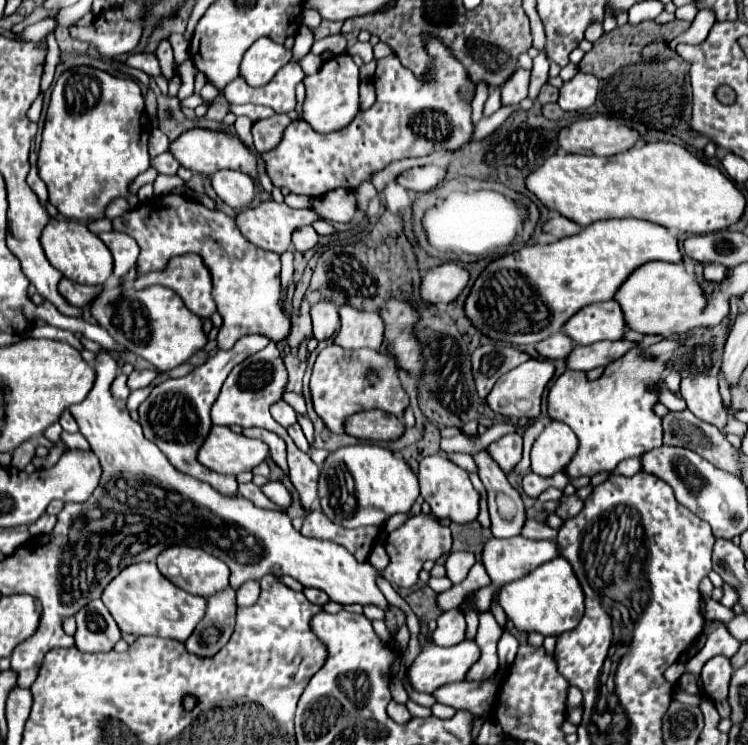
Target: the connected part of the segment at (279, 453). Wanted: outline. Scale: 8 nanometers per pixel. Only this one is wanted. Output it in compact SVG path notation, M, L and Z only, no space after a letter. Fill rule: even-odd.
M248 427L242 431L244 435L248 437L254 437L254 439L260 439L264 443L268 443L270 447L270 457L284 469L288 471L288 465L286 465L286 443L282 437L278 437L276 433L268 431L268 429L260 429L260 427Z

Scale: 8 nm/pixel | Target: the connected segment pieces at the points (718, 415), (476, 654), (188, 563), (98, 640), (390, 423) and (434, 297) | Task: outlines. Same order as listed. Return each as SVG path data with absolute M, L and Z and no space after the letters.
M684 377L680 395L696 417L716 425L720 431L726 427L726 409L722 407L716 377Z
M422 639L422 653L416 657L408 675L416 691L434 693L446 683L464 681L468 669L480 659L480 649L472 639L454 647L430 645Z
M174 545L168 547L166 551L162 551L156 559L158 569L164 577L168 577L176 587L192 593L192 595L200 595L200 597L210 597L218 591L222 591L224 587L228 587L228 577L230 577L230 569L226 563L222 563L220 559L208 555L202 549L190 547L189 545Z
M100 599L82 607L76 613L76 623L78 623L78 629L76 629L74 641L76 641L76 647L84 653L112 651L116 641L120 641L122 637L116 621L112 619L112 615L108 613L106 605Z
M380 409L362 411L348 419L348 435L368 441L394 441L404 435L406 427L402 417L384 413Z
M446 263L426 273L426 277L422 279L420 293L428 303L450 303L458 299L458 295L468 285L468 279L470 273L464 267L456 263Z

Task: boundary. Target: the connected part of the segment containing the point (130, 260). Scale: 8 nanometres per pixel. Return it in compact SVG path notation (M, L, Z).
M110 231L110 233L100 233L100 239L106 243L106 247L110 249L112 257L114 257L114 271L112 275L116 279L122 279L136 263L138 259L138 243L124 233L118 231Z

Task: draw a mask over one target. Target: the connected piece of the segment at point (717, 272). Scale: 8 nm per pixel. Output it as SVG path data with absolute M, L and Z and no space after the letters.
M710 263L704 267L704 277L708 281L722 281L724 279L724 265L720 263Z

